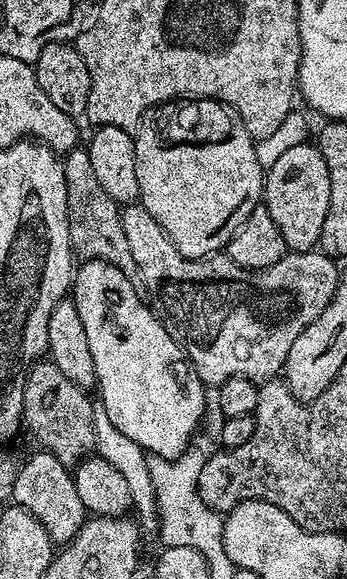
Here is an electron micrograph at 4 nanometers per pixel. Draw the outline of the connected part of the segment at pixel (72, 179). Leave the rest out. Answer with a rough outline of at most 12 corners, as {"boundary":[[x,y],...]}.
{"boundary":[[89,149],[65,155],[70,248],[137,275]]}

